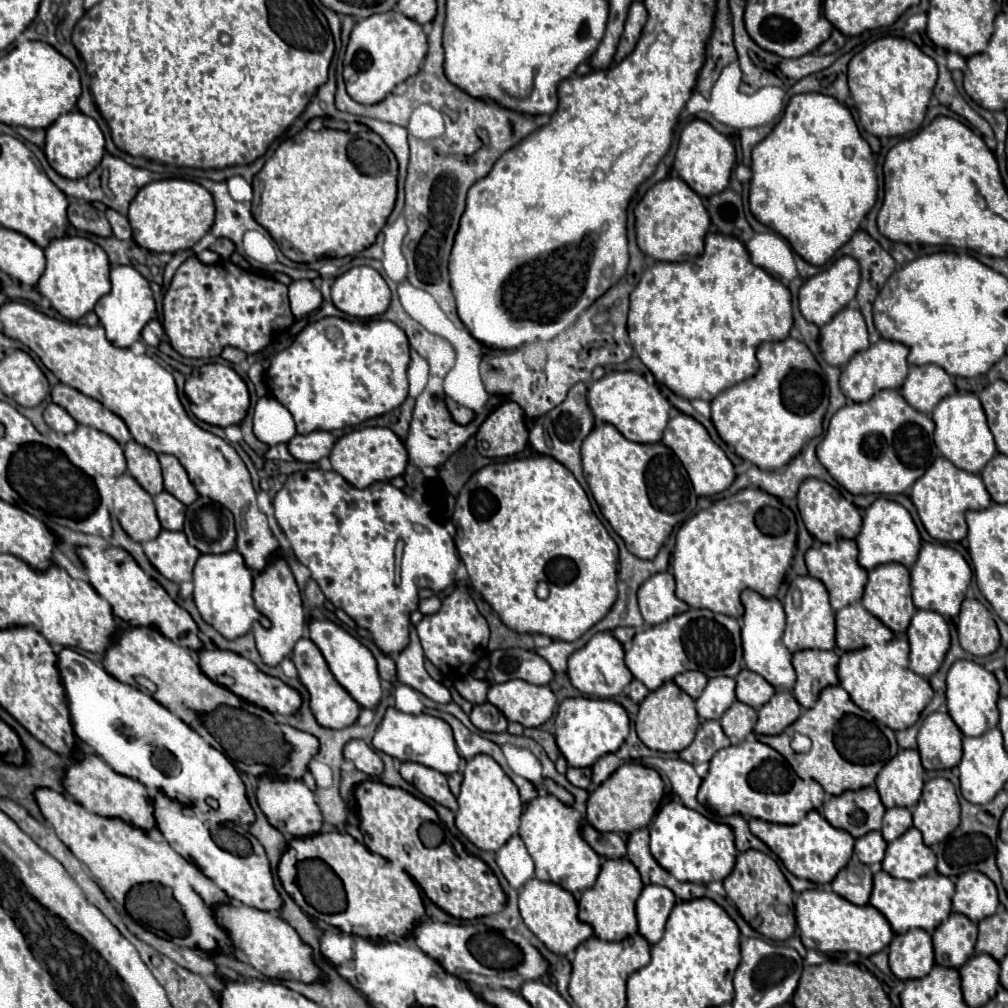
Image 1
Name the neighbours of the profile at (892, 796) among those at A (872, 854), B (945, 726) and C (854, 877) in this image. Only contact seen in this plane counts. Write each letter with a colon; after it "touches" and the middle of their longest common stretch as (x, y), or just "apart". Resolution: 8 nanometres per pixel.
A: apart
B: touches (920, 759)
C: apart

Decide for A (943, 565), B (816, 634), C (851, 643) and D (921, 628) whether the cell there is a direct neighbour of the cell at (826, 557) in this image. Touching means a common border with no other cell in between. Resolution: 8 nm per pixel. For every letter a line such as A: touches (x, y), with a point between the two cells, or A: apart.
A: apart
B: touches (825, 588)
C: touches (847, 604)
D: apart

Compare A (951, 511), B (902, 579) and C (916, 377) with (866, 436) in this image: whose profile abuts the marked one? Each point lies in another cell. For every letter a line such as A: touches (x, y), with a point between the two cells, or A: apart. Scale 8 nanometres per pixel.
A: touches (924, 472)
B: apart
C: touches (911, 404)

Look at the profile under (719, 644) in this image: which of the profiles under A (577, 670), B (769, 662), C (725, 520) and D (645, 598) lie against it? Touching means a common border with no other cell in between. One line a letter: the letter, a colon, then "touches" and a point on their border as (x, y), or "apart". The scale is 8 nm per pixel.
A: touches (626, 664)
B: touches (741, 643)
C: touches (716, 612)
D: touches (668, 618)

